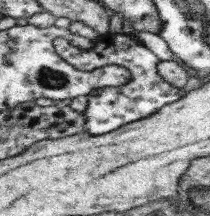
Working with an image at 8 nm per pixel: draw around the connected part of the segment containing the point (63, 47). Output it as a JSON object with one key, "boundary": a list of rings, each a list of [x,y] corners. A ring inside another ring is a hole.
{"boundary":[[[108,32],[101,34],[94,42],[96,47],[93,47],[91,51],[83,51],[69,42],[67,38],[60,37],[56,41],[56,50],[61,57],[68,60],[76,68],[80,68],[81,71],[93,71],[107,65],[121,65],[131,71],[133,78],[125,85],[99,88],[87,96],[88,105],[85,110],[87,133],[91,133],[91,135],[111,133],[119,127],[129,125],[129,123],[141,121],[145,117],[152,117],[162,107],[179,101],[187,95],[183,88],[167,82],[159,74],[159,57],[151,49],[147,49],[139,39],[133,39],[133,36],[129,34]]]}

